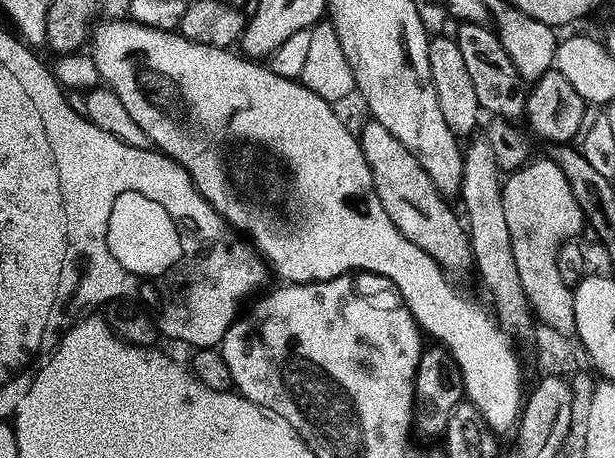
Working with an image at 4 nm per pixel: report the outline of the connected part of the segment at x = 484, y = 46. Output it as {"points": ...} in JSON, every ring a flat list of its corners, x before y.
{"points":[[459,23,455,29,454,38,461,50,470,81,473,82,481,110,498,119,523,120,524,106,528,103,526,81,518,69,514,69,514,61,510,61,510,55,506,49,502,49,495,30,480,23]]}

